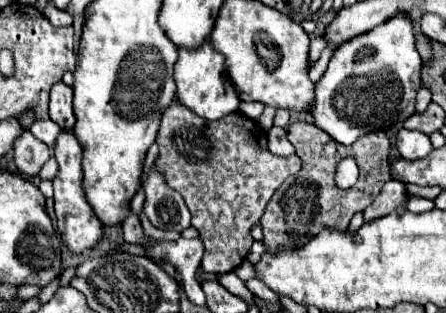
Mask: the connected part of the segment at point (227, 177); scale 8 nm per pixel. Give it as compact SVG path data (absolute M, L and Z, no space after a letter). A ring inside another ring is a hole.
M177 99L161 115L157 145L159 145L159 157L155 161L155 167L165 177L165 183L183 195L193 217L191 225L199 231L199 239L205 245L201 269L205 273L215 273L215 275L237 269L247 259L247 253L253 245L251 229L259 223L271 195L281 187L281 183L287 177L295 175L301 169L299 157L297 155L277 157L269 153L265 131L259 129L255 121L247 119L239 111L233 111L231 115L219 121L207 121L191 113Z

